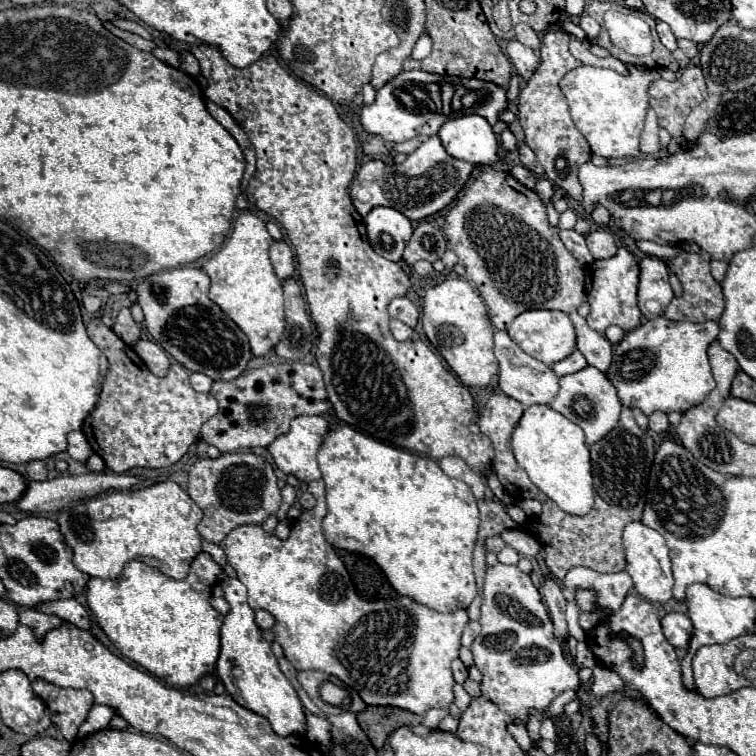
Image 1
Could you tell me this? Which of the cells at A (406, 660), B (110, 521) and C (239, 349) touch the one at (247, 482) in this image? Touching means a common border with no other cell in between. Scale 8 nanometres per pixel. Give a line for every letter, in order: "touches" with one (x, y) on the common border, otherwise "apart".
A: touches (237, 527)
B: touches (202, 513)
C: apart

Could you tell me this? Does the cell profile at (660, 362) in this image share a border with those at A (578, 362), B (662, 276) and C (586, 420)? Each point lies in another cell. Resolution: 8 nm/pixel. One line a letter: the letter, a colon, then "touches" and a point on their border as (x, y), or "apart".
A: apart
B: touches (654, 317)
C: touches (614, 387)

